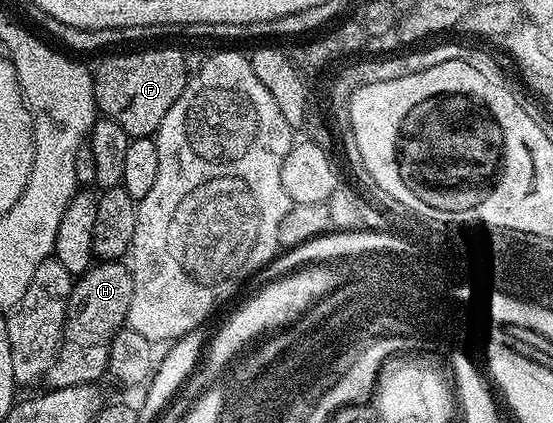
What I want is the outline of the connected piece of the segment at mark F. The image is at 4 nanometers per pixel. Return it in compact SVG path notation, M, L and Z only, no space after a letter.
M161 46L158 50L137 50L134 54L113 54L110 58L105 58L98 64L97 70L92 71L93 75L93 91L95 92L95 100L97 101L98 111L104 117L115 120L115 124L119 124L119 128L123 128L123 132L129 134L130 139L147 138L156 135L159 124L163 120L163 116L167 116L167 108L171 108L171 104L175 104L175 100L179 100L179 96L183 92L185 83L187 81L187 73L184 68L184 56L180 49L172 50L169 46Z

